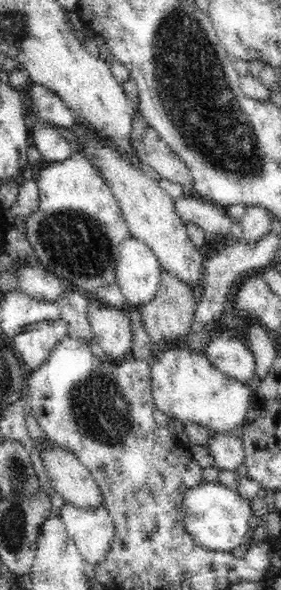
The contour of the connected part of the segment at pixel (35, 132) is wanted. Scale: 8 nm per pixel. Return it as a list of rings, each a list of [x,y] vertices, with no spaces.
[[[35,125],[30,131],[30,137],[33,139],[33,143],[41,153],[41,156],[43,156],[43,159],[47,162],[61,163],[67,161],[75,153],[73,145],[69,144],[52,127]]]

